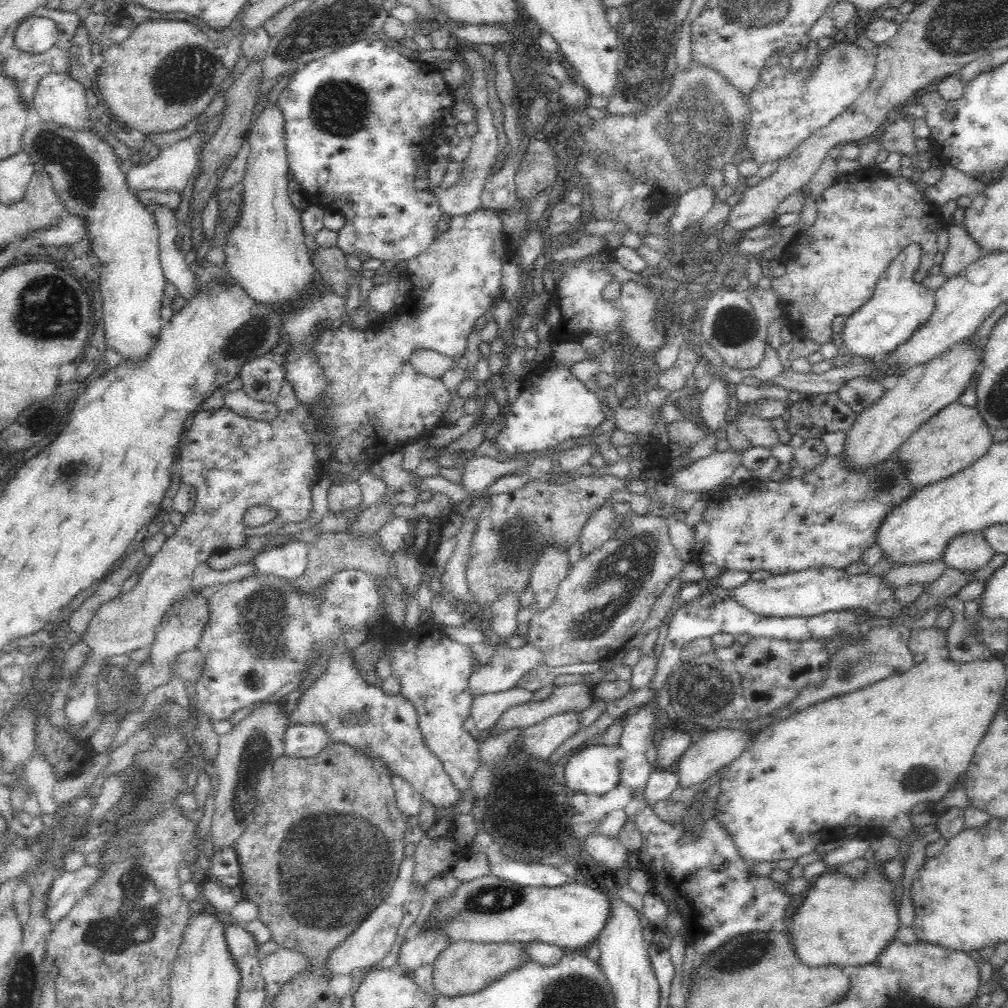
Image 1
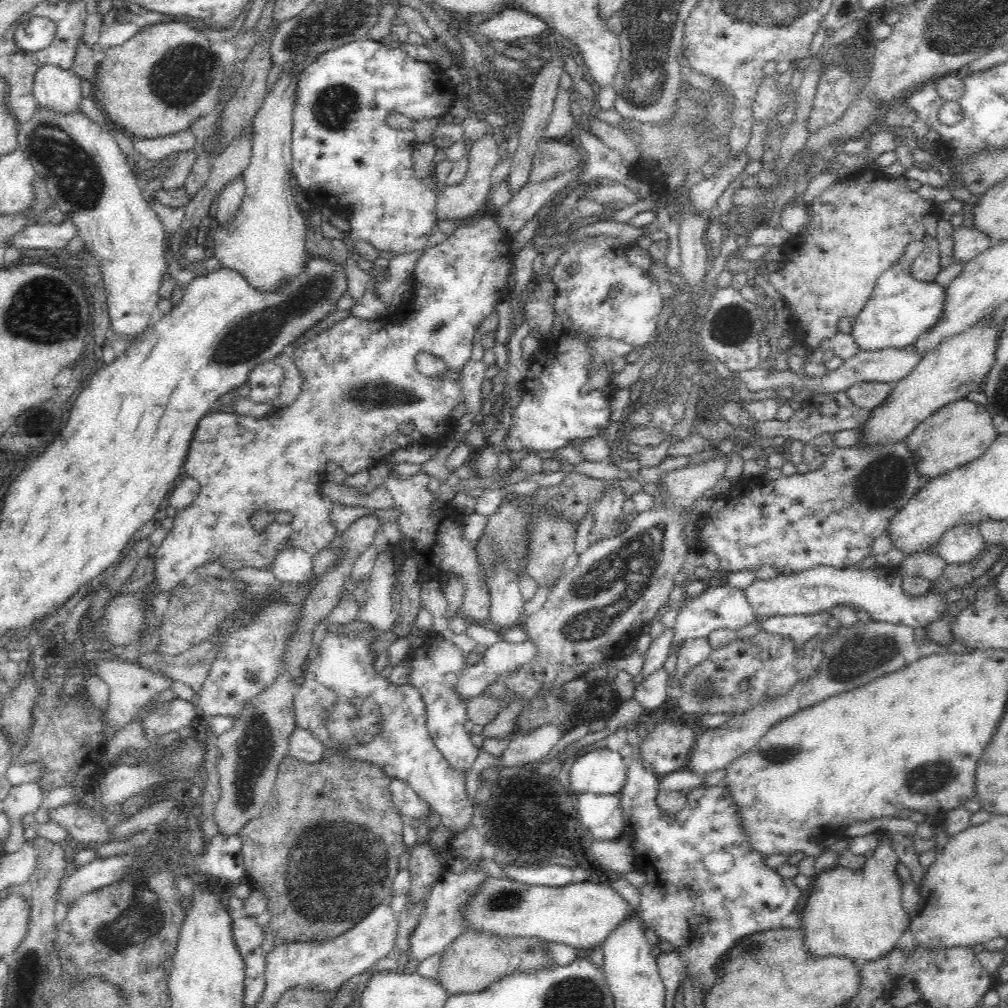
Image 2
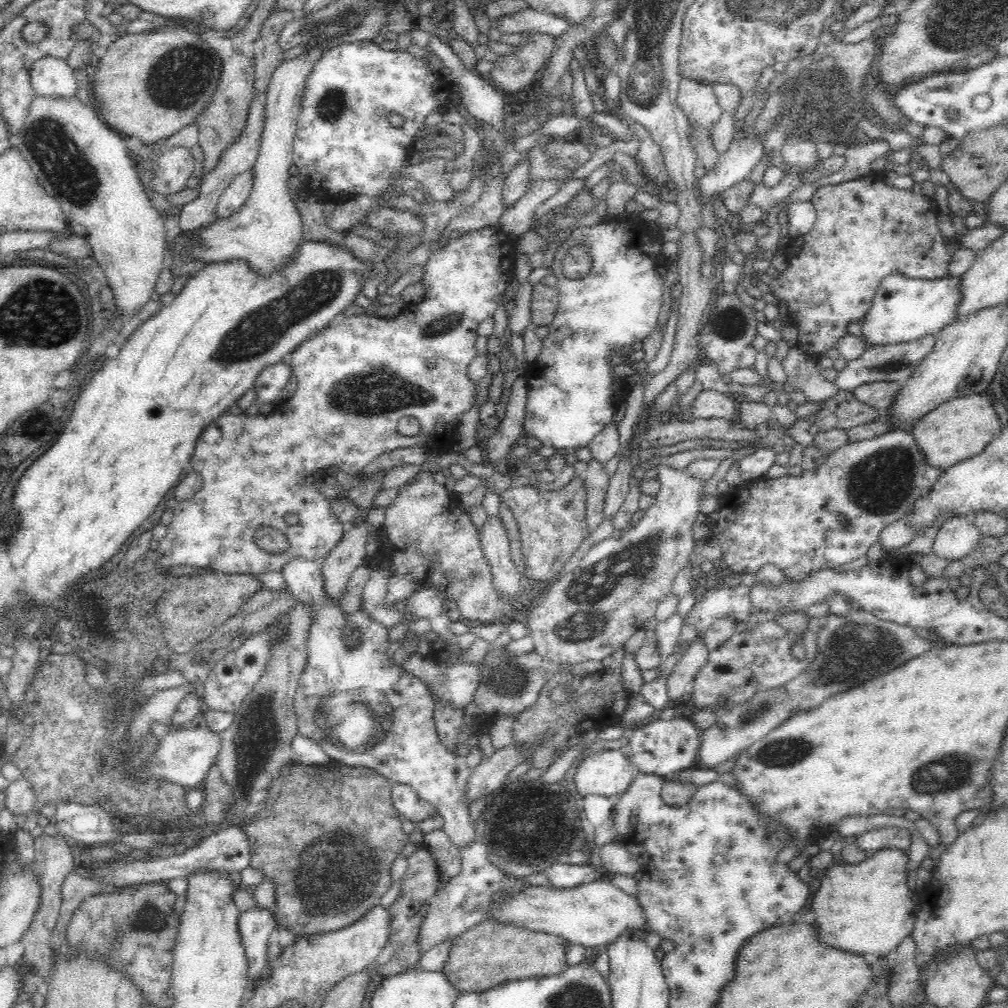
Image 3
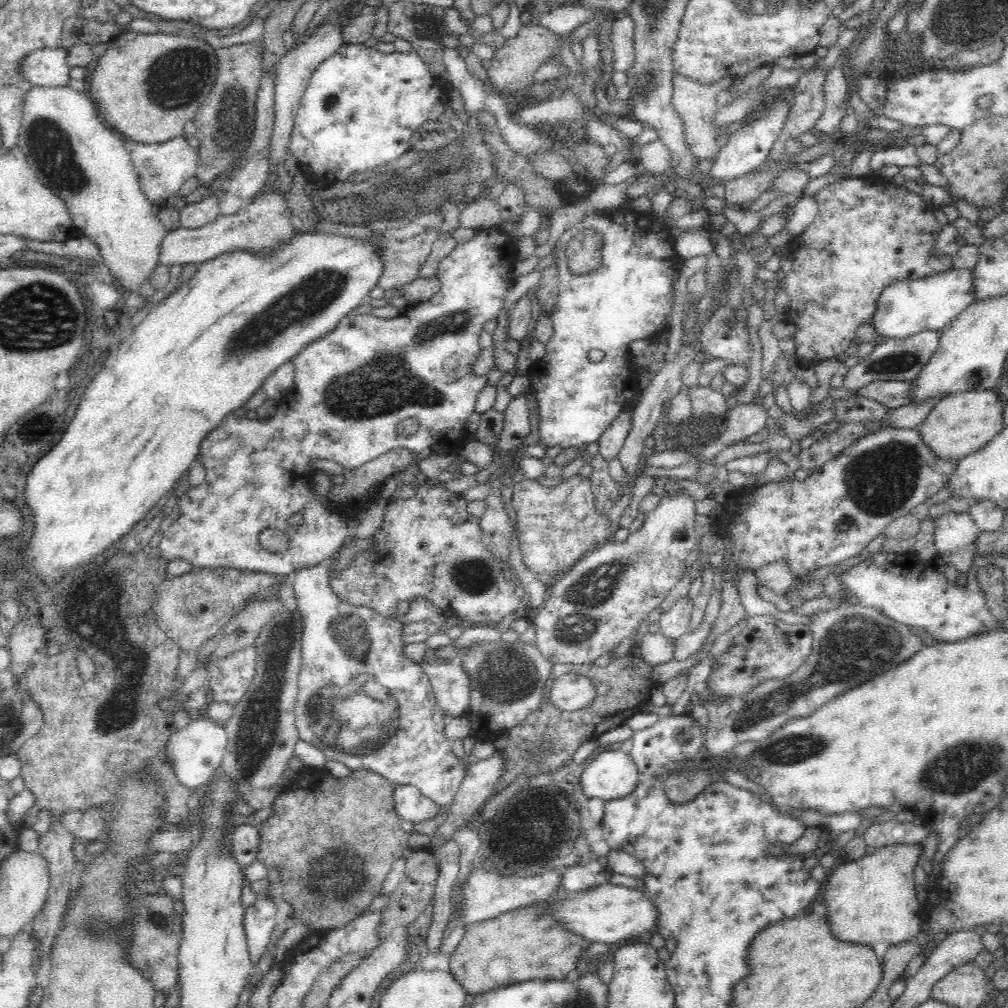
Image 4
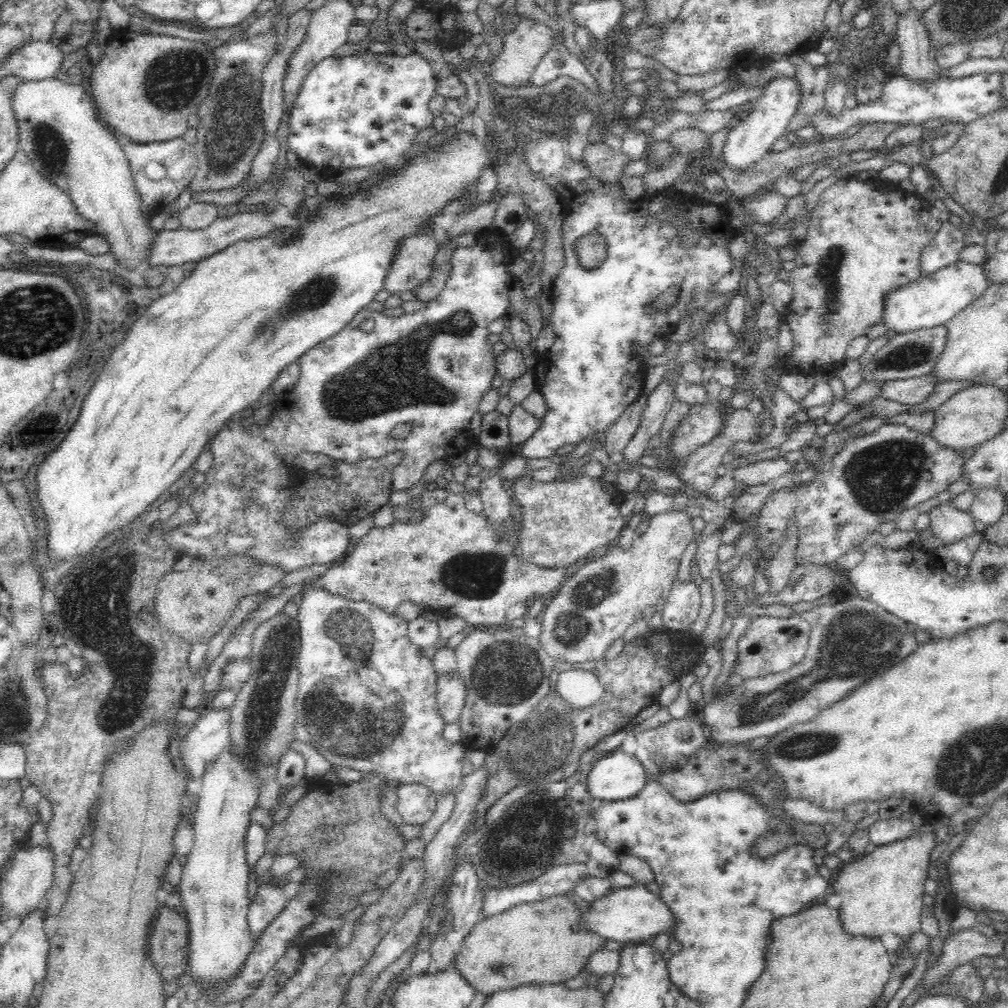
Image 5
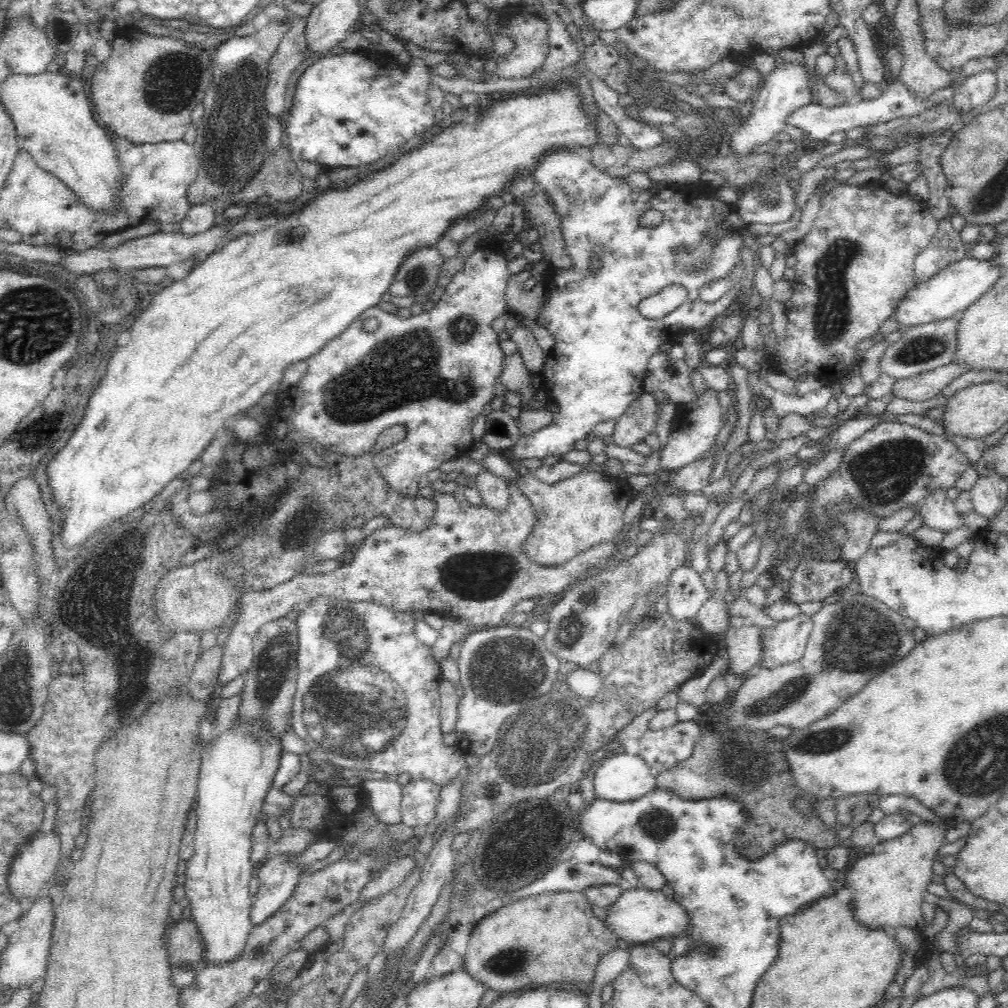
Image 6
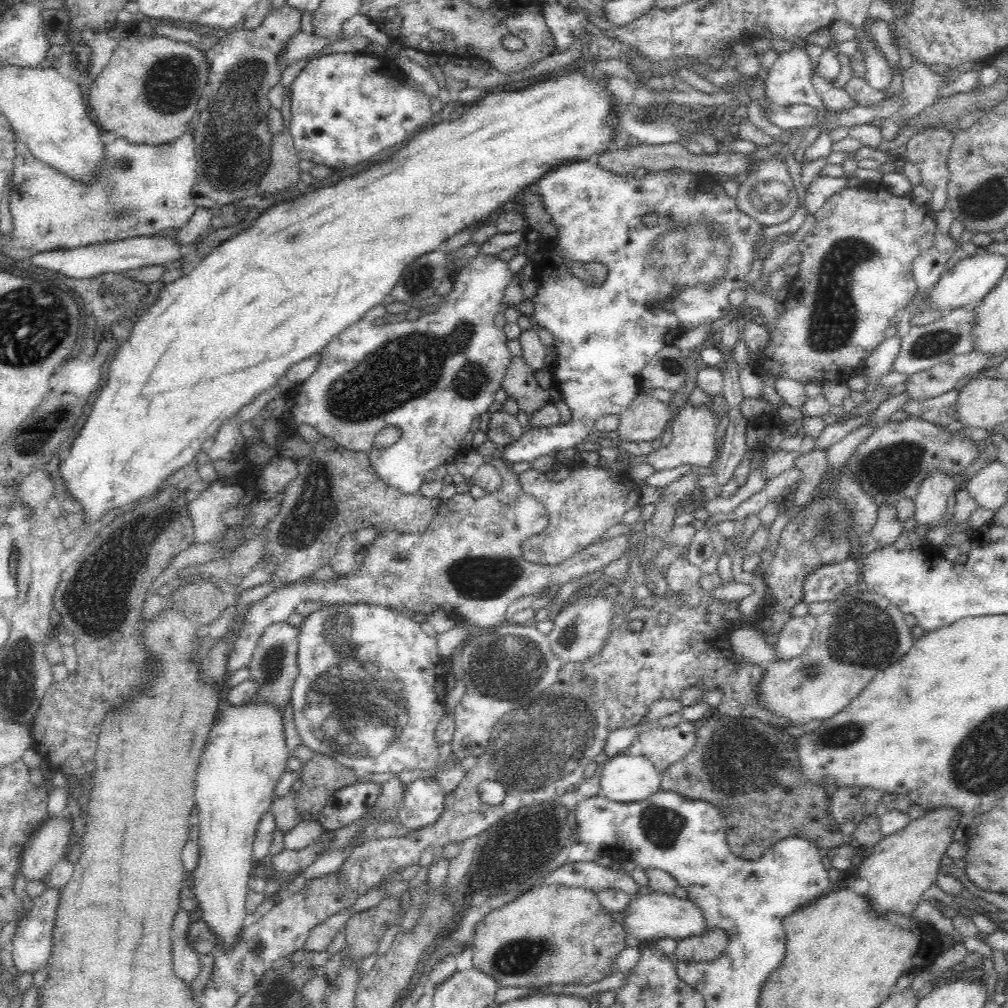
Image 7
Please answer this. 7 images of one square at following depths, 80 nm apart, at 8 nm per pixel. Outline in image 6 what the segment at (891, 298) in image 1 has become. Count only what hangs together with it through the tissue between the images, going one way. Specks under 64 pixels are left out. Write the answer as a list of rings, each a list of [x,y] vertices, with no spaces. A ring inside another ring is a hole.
[[[965,256],[962,260],[946,266],[928,280],[917,281],[904,294],[904,298],[896,302],[892,317],[903,328],[930,324],[960,315],[1000,278],[1001,273],[1000,267],[994,265],[990,259],[978,260]]]

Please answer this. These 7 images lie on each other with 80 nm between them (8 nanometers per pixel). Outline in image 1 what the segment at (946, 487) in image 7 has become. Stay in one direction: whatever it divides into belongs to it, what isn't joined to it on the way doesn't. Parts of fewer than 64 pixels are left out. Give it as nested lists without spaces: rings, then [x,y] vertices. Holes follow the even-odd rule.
[[[968,532],[956,536],[944,550],[943,562],[961,572],[976,572],[987,566],[995,556],[983,532]]]

